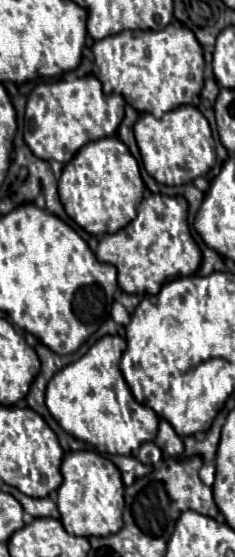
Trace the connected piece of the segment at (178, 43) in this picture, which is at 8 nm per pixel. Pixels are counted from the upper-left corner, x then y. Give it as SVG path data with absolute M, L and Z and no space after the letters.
M166 26L160 32L152 30L126 30L108 38L94 42L92 46L94 62L98 66L98 80L106 94L122 94L124 100L138 112L152 114L154 118L162 118L162 114L176 110L178 106L192 104L192 98L200 94L204 86L204 56L202 46L196 40L194 32L184 26Z

